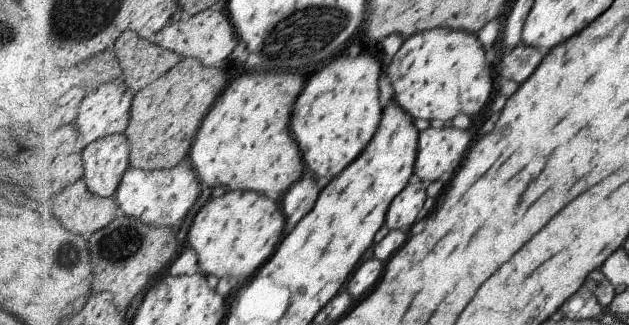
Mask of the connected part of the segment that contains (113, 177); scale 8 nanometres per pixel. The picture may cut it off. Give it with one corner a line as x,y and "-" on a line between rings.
114,134
102,138
87,146
84,152
86,175
85,179
96,195
112,198
116,197
120,184
131,165
131,140
127,134

